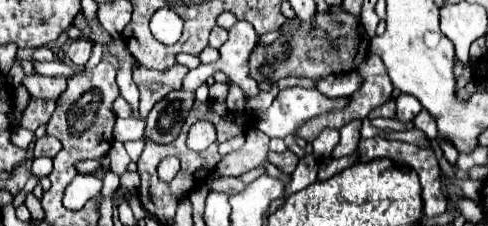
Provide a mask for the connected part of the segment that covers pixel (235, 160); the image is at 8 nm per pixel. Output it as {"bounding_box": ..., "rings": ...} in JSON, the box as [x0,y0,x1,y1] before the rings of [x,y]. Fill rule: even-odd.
{"bounding_box":[210,128,270,176],"rings":[[[250,128],[246,132],[246,142],[238,152],[230,152],[226,158],[218,162],[218,166],[210,172],[214,176],[240,176],[248,170],[258,168],[268,154],[270,138],[258,128]]]}

